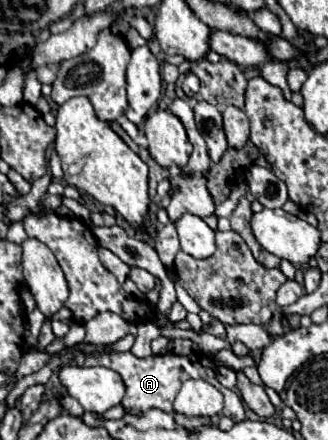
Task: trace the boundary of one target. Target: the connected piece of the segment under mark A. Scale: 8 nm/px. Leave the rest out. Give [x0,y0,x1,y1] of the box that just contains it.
[85,351,245,423]

